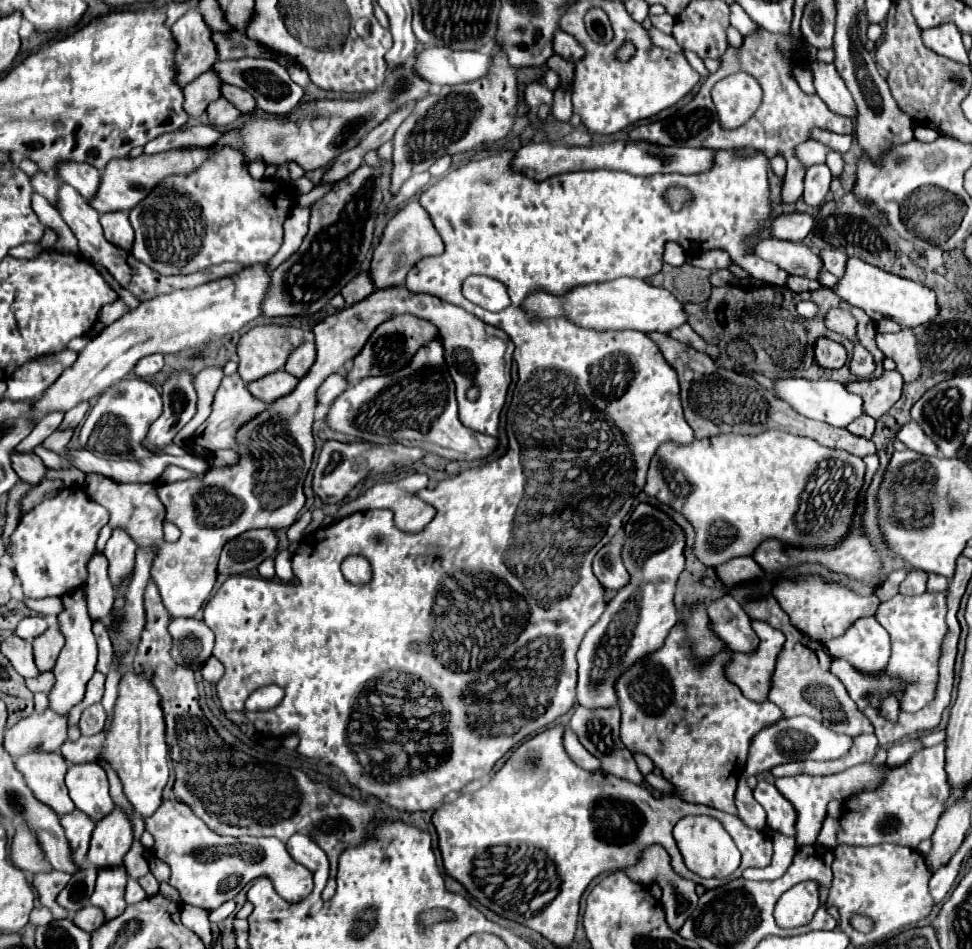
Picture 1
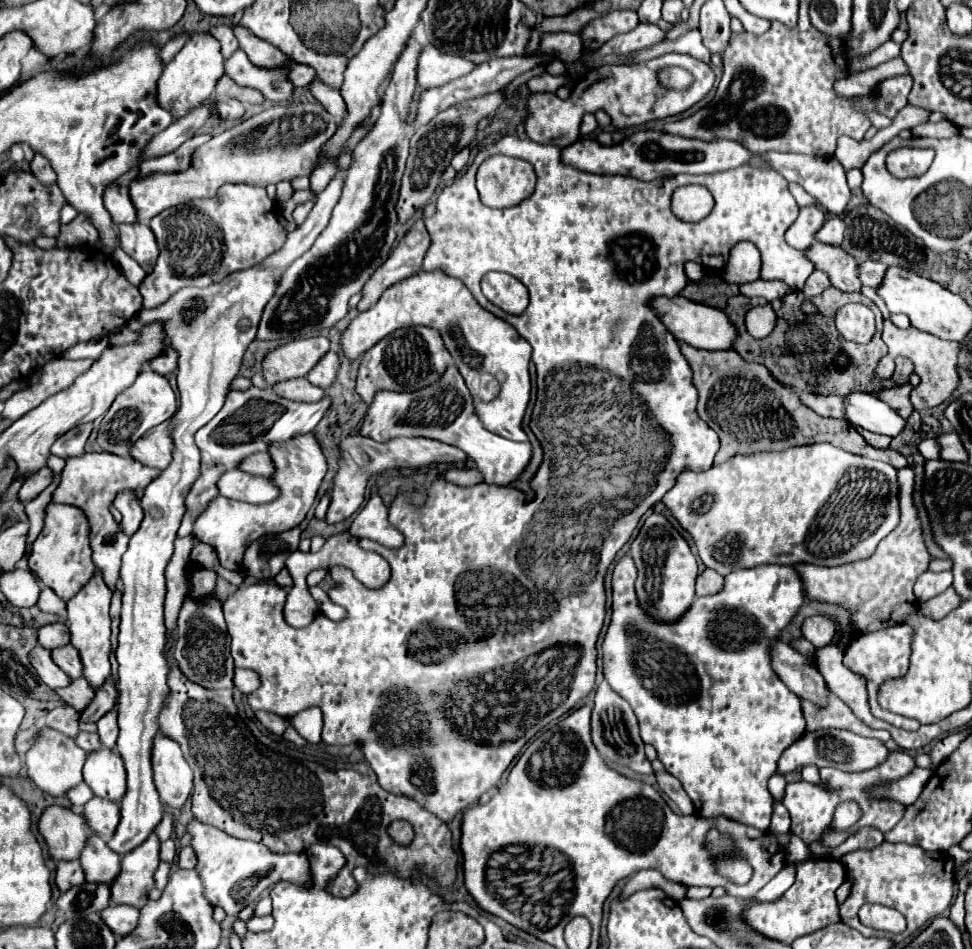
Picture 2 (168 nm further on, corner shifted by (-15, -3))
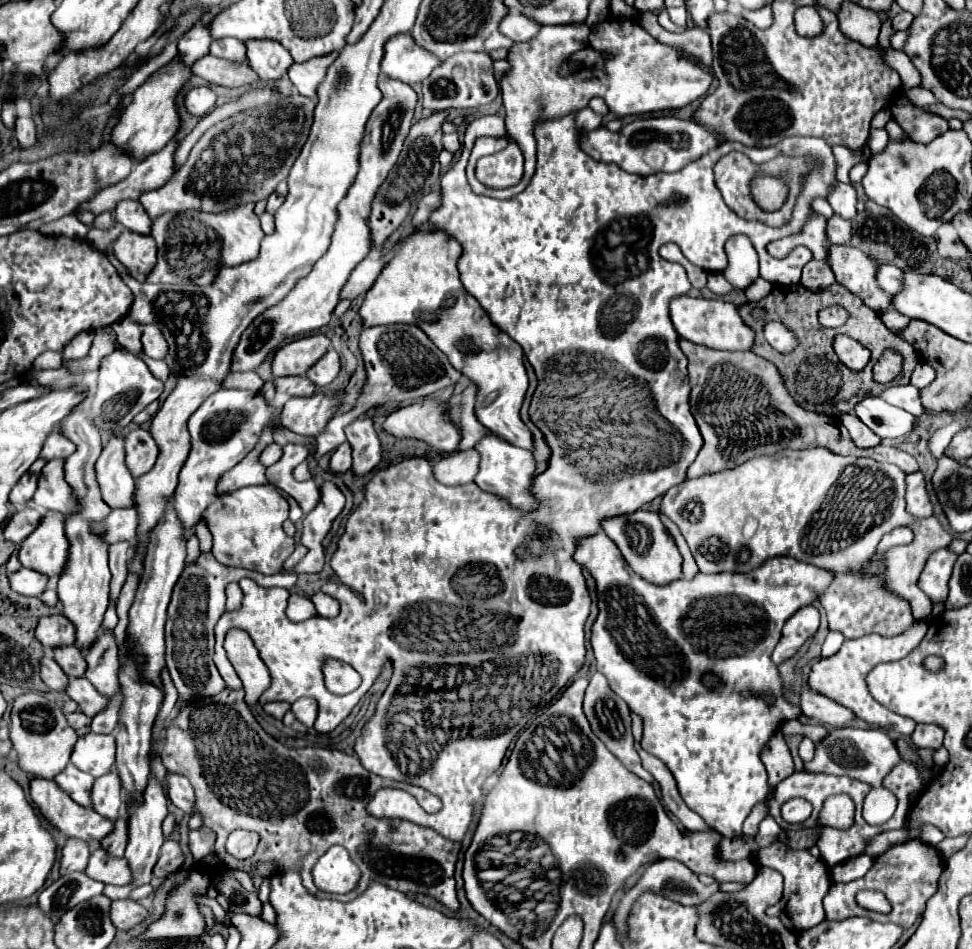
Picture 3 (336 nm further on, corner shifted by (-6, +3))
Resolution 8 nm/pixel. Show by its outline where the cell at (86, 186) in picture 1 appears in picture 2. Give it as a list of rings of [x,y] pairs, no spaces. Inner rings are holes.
[[[109,182],[105,186],[103,192],[103,204],[107,208],[107,212],[111,214],[115,224],[123,224],[123,222],[135,222],[135,208],[127,196],[127,188],[119,186],[115,182]]]

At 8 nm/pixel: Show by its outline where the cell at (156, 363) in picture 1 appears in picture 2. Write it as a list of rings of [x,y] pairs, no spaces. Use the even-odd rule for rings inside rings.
[[[165,348],[155,360],[149,362],[149,366],[151,366],[153,372],[157,372],[161,376],[167,376],[177,368],[177,352],[173,348]]]

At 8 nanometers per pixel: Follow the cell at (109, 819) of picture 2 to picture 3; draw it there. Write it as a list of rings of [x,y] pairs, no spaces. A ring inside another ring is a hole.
[[[116,770],[104,774],[102,778],[96,778],[92,788],[92,804],[98,814],[110,820],[116,820],[120,816],[124,798],[122,798],[122,782]]]

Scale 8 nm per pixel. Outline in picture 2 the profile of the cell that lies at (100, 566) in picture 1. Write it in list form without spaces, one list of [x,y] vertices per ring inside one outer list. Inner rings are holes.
[[[91,452],[91,454],[67,458],[67,464],[63,468],[63,480],[53,494],[53,502],[75,504],[87,512],[87,518],[91,518],[93,560],[95,560],[95,566],[101,570],[101,576],[103,576],[105,584],[111,588],[111,592],[115,592],[119,586],[121,556],[127,550],[129,538],[121,532],[119,524],[109,512],[109,506],[111,506],[117,492],[144,489],[159,474],[161,474],[161,470],[143,466],[141,462],[137,462],[133,458],[119,458],[119,456],[107,454],[107,452],[101,452],[101,454]]]

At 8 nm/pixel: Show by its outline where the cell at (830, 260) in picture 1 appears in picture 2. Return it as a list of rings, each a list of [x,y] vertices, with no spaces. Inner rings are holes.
[[[865,260],[865,262],[859,262],[859,280],[865,284],[865,286],[871,286],[871,288],[877,288],[879,286],[879,280],[883,280],[883,272],[887,270],[887,266],[883,262],[873,262],[873,260]]]

